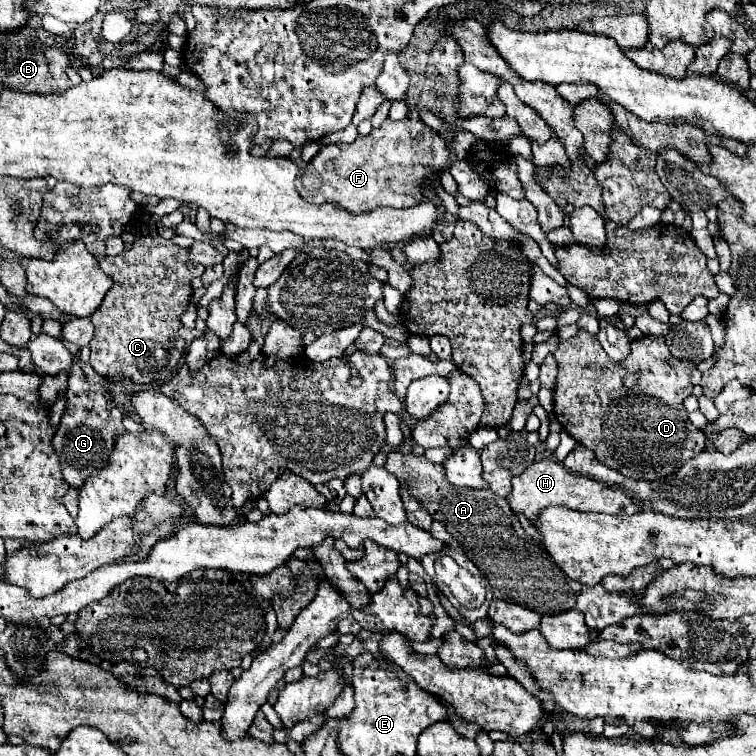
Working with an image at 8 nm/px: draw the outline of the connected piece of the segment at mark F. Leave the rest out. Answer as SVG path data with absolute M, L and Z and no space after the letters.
M386 119L370 135L354 143L334 143L320 149L320 177L304 177L298 185L302 197L314 203L332 201L346 211L366 213L376 207L412 207L424 201L426 181L432 181L450 163L450 149L440 133L420 119Z

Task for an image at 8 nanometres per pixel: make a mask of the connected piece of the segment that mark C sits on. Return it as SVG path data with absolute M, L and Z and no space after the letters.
M148 235L138 237L136 243L122 255L104 257L100 261L100 267L108 277L112 277L114 285L106 293L100 309L90 315L94 323L94 339L90 341L90 365L96 369L96 373L104 377L124 377L140 385L162 385L176 375L176 369L180 369L180 359L186 349L186 343L178 333L178 329L182 327L180 317L190 305L190 281L196 273L204 271L204 265L190 263L188 249L176 247L170 239L164 239L160 235Z

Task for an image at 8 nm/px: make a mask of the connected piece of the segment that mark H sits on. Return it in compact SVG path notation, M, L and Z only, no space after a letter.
M546 457L532 463L524 473L512 477L512 491L504 497L514 513L522 513L530 523L536 521L536 513L550 505L564 505L582 513L608 513L608 515L634 515L640 509L634 505L632 497L622 489L608 487L606 483L594 481L590 477L568 471L562 463Z

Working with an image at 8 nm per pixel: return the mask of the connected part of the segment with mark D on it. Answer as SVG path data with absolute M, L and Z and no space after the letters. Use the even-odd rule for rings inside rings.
M580 329L572 339L562 341L558 345L554 357L558 361L558 377L554 389L554 417L580 445L592 449L600 463L632 479L656 481L666 475L672 475L674 471L680 469L680 465L684 465L694 455L704 451L706 441L704 433L694 425L688 425L688 413L686 409L682 409L682 401L688 395L692 395L690 375L696 369L696 365L692 361L680 361L672 357L664 343L664 337L644 335L632 341L632 353L624 361L612 361L604 353L604 349L600 349L596 335ZM630 371L642 371L642 381L634 389L636 393L626 393L622 385L622 377Z

